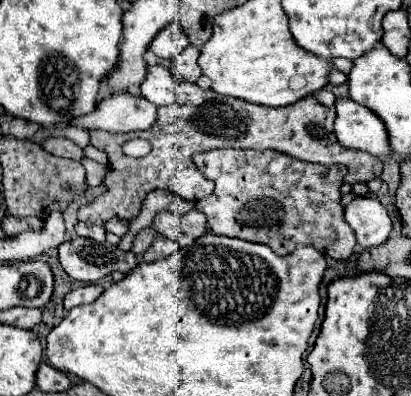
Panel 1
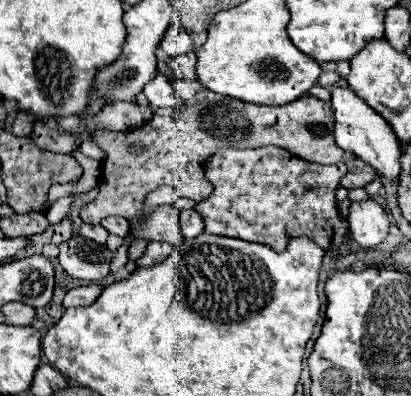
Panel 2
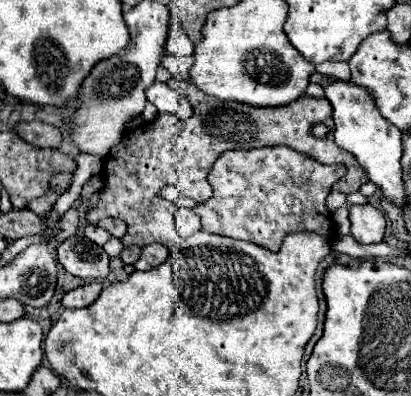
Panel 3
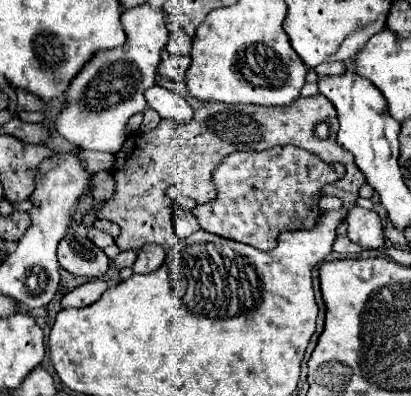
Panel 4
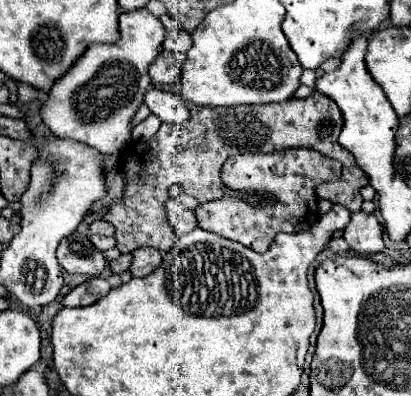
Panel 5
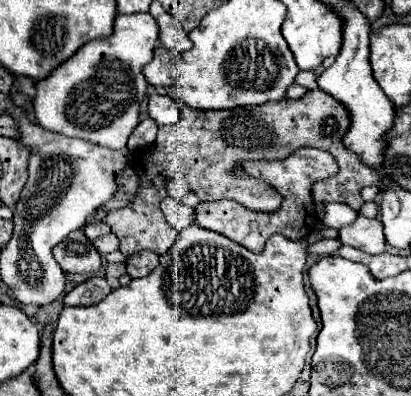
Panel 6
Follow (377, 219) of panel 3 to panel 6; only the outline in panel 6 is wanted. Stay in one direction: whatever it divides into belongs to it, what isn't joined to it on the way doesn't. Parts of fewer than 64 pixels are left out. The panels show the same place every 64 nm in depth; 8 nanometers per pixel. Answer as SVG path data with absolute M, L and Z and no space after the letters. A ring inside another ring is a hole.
M358 216L354 224L340 228L338 240L342 244L354 246L366 254L382 254L384 252L384 232L380 220L370 220L366 216Z

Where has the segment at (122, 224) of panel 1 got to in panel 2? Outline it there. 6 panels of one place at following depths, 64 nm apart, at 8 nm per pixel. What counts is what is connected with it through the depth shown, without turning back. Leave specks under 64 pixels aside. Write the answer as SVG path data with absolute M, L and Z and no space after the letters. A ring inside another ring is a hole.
M110 216L110 218L104 218L102 220L102 226L110 232L110 234L116 234L116 236L126 236L128 234L128 230L130 230L130 224L124 220L124 218L120 218L120 216Z

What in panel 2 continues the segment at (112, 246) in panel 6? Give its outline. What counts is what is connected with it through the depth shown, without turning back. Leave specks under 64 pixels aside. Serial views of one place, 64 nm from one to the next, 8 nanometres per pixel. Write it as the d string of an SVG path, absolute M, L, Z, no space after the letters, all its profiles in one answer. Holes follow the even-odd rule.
M82 224L80 234L98 242L98 244L106 244L106 238L108 238L108 232L102 226L92 226L92 224Z

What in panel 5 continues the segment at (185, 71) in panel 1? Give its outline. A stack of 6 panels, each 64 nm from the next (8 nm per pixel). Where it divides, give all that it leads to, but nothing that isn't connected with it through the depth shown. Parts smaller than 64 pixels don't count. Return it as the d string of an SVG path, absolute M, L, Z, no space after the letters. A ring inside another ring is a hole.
M162 50L156 60L152 62L148 74L154 84L174 84L180 82L184 54L172 54L168 50Z

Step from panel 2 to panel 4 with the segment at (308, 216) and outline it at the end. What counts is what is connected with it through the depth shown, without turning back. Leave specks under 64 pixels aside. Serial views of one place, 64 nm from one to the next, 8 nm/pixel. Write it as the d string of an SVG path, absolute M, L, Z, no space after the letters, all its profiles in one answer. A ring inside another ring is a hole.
M280 146L264 152L234 152L214 171L214 184L218 186L216 200L196 206L192 212L200 228L210 234L258 250L272 250L280 232L312 228L320 220L320 188L342 176L342 164L326 164L320 156L296 146Z

